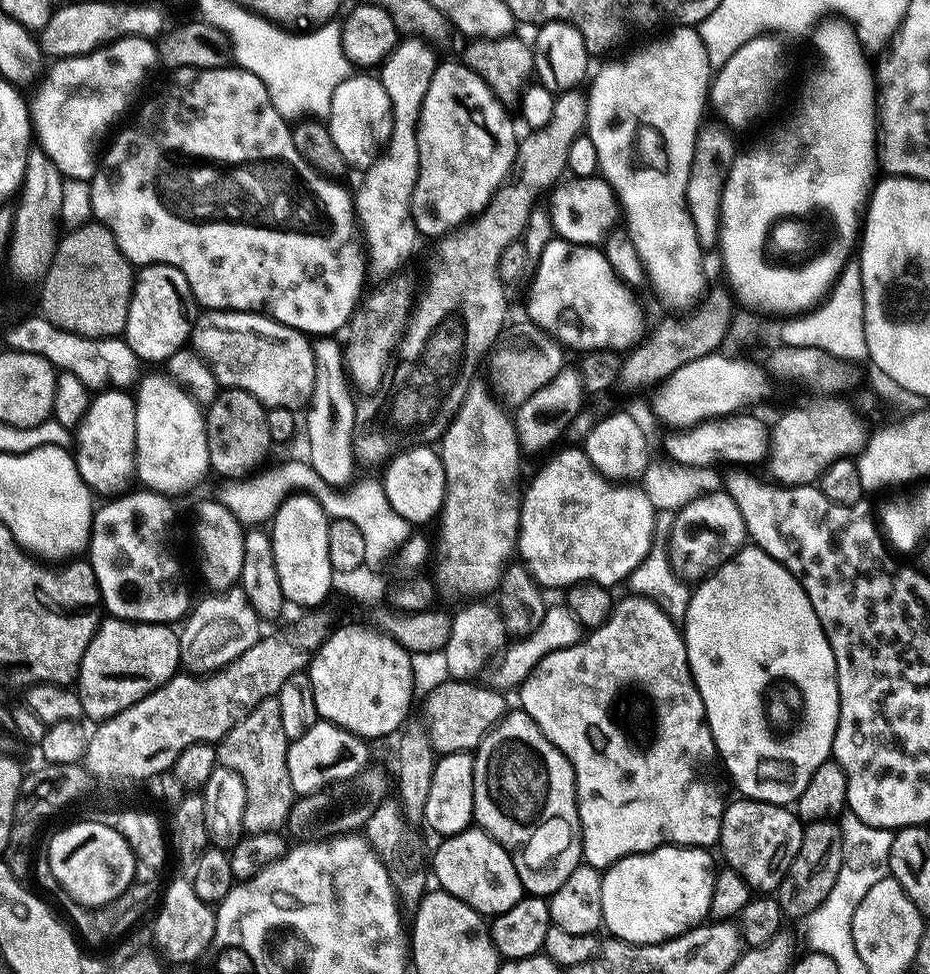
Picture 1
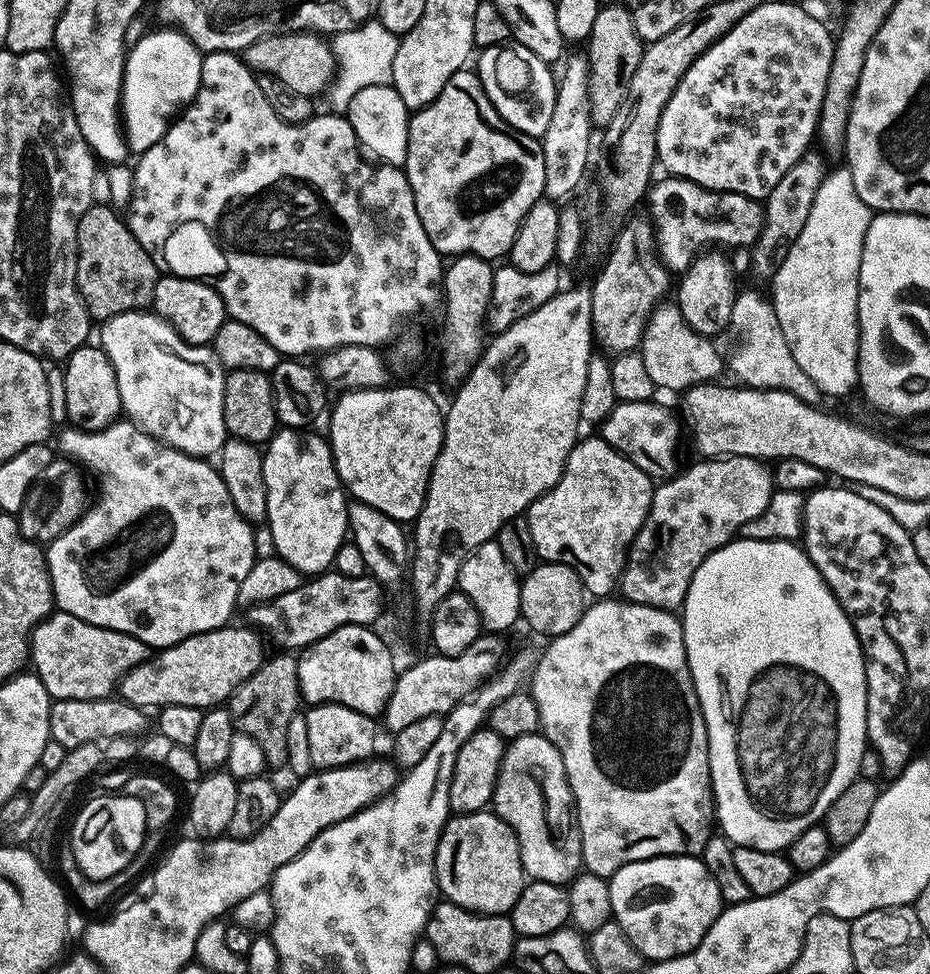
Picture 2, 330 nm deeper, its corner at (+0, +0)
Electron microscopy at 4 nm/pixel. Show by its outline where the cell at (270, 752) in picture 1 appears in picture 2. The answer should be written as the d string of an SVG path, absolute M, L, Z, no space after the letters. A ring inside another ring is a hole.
M292 654L270 655L261 667L250 674L241 685L237 686L230 699L232 720L236 730L242 734L250 734L266 754L269 765L287 765L286 730L290 730L290 722L301 711L302 697L298 682L297 657Z

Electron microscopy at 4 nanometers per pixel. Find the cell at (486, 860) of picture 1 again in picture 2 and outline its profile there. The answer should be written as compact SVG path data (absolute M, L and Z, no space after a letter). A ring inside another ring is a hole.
M495 811L456 814L444 825L436 851L436 882L443 899L450 904L468 908L472 912L487 912L489 916L511 913L518 894L526 883L522 854L514 830Z

